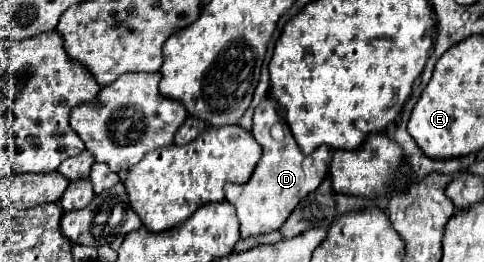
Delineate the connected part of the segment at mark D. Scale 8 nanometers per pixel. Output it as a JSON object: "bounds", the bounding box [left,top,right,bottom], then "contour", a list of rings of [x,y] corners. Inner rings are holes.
{"bounds":[225,99,329,239],"contour":[[[263,99],[261,105],[255,109],[253,131],[251,131],[263,149],[261,161],[257,163],[251,179],[245,185],[227,183],[225,187],[225,199],[237,209],[243,239],[277,231],[285,223],[285,219],[291,215],[291,211],[299,205],[299,201],[309,193],[313,193],[327,175],[329,147],[319,147],[319,151],[315,151],[313,155],[303,155],[289,129],[285,129],[283,143],[273,141],[269,129],[279,121],[281,119],[277,115],[275,101]]]}

